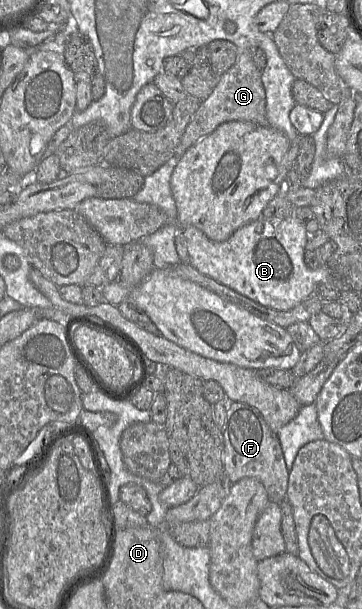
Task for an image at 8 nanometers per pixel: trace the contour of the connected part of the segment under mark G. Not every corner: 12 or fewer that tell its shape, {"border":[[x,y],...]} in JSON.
{"border":[[239,50],[174,153],[230,121],[268,126],[262,71]]}

